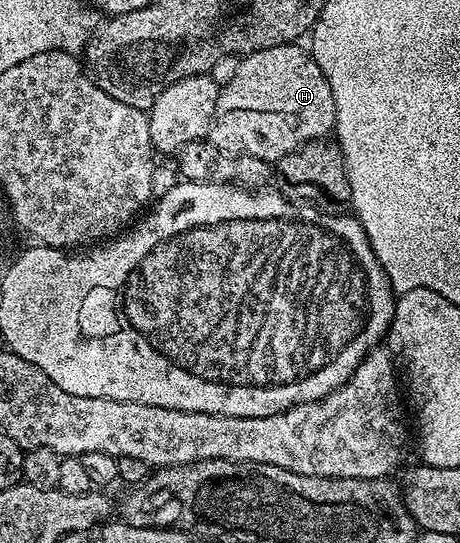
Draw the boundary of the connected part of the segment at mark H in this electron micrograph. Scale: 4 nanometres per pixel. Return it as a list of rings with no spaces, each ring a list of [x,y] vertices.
[[[278,45],[268,50],[253,52],[251,56],[241,57],[240,70],[236,70],[236,78],[221,85],[216,102],[216,114],[208,138],[225,152],[254,156],[260,162],[277,162],[311,140],[329,137],[335,131],[337,122],[332,86],[313,55],[302,46],[294,51],[290,45]]]

